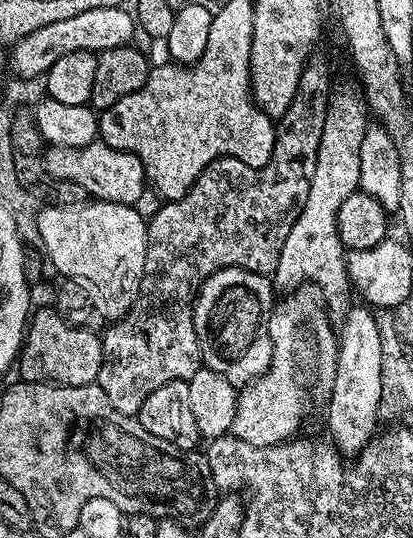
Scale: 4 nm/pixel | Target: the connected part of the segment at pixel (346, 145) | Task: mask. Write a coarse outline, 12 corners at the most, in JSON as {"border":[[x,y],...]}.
{"border":[[360,90],[329,96],[307,201],[283,241],[274,288],[325,283],[351,306],[339,205],[361,185],[371,115]]}

